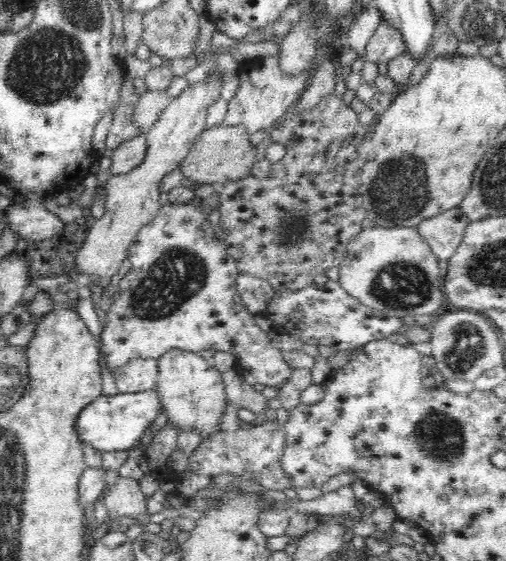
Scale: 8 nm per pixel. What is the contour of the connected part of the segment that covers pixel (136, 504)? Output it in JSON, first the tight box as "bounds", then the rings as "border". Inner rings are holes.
{"bounds":[104,476,152,526],"border":[[[119,476],[104,498],[105,506],[109,511],[109,520],[126,517],[132,519],[136,525],[145,526],[152,523],[146,498],[146,495],[140,491],[138,480]]]}

